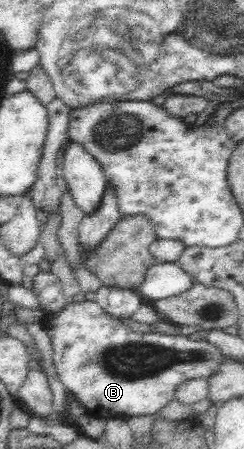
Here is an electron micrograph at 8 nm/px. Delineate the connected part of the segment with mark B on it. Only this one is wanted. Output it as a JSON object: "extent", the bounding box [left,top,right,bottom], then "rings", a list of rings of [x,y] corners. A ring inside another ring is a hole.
{"extent":[40,300,227,419],"rings":[[[96,300],[68,304],[57,312],[46,313],[45,318],[42,318],[40,323],[45,328],[45,331],[47,331],[48,339],[52,345],[52,366],[54,366],[54,371],[58,381],[63,383],[64,389],[67,392],[71,392],[71,396],[74,397],[74,400],[80,402],[80,405],[84,407],[85,413],[90,418],[126,417],[128,419],[134,416],[156,413],[157,411],[160,411],[162,407],[166,407],[166,405],[174,399],[174,393],[176,393],[178,385],[183,381],[197,377],[212,377],[212,375],[216,375],[216,373],[220,371],[227,361],[225,354],[222,353],[217,345],[208,342],[208,340],[192,340],[190,339],[190,336],[182,334],[170,335],[158,331],[143,334],[136,333],[132,327],[124,322],[123,317],[118,317],[104,311],[104,308]]]}

